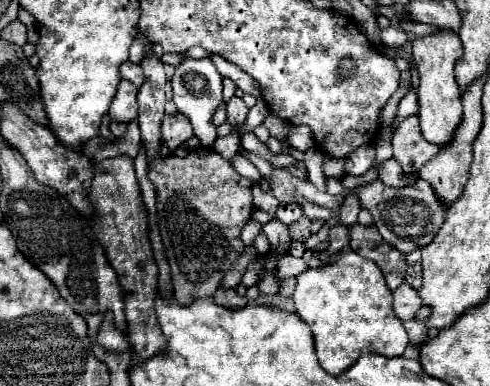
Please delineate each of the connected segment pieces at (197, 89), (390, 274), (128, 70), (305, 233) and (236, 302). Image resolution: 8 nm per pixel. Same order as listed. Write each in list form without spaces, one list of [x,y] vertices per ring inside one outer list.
[[[186,59],[176,67],[176,73],[172,77],[172,91],[174,91],[174,103],[180,113],[184,113],[192,127],[196,137],[204,147],[212,147],[216,141],[216,125],[212,123],[212,115],[216,107],[222,103],[222,75],[216,71],[210,59]]]
[[[354,223],[348,227],[348,231],[352,251],[374,261],[382,269],[390,291],[396,291],[396,287],[404,281],[406,275],[406,255],[402,255],[396,247],[382,241],[374,225]]]
[[[126,61],[120,65],[120,75],[122,75],[122,79],[134,83],[136,87],[140,87],[144,83],[144,73],[142,73],[140,65],[136,65],[132,61]]]
[[[302,217],[302,219],[294,221],[292,225],[288,225],[290,237],[292,237],[294,241],[302,241],[302,243],[304,243],[304,241],[310,237],[310,225],[312,225],[312,221],[310,221],[308,217]]]
[[[218,287],[218,291],[214,293],[214,301],[218,305],[230,307],[230,309],[238,309],[238,307],[244,307],[248,303],[248,299],[242,297],[236,289],[226,289],[226,287]]]

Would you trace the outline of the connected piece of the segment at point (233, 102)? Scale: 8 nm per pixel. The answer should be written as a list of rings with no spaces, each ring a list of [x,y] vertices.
[[[236,95],[226,103],[226,113],[228,113],[228,121],[234,125],[234,127],[240,127],[246,119],[246,113],[248,113],[248,107],[244,105],[242,99],[238,99]]]

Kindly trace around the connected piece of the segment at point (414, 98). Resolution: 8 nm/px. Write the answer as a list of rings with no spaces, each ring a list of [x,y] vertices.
[[[410,90],[399,103],[397,114],[393,120],[393,126],[395,129],[406,117],[417,114],[419,111],[418,96],[416,92],[413,91],[415,90]]]

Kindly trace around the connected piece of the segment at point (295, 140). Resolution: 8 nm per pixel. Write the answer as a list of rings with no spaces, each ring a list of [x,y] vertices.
[[[292,125],[290,127],[290,135],[288,135],[288,145],[300,149],[300,151],[306,151],[308,147],[314,145],[314,135],[310,131],[310,127],[306,125]]]

